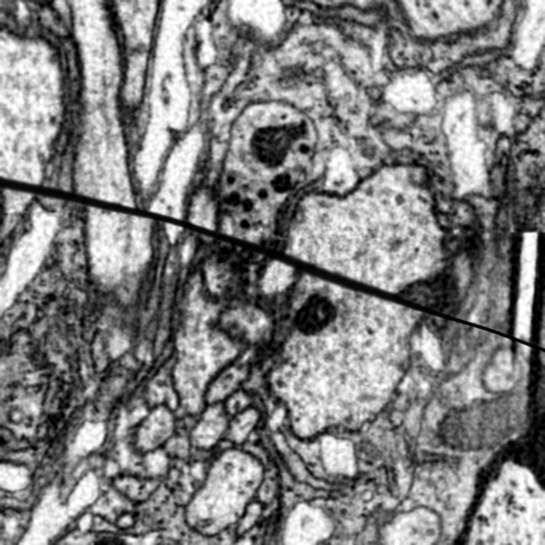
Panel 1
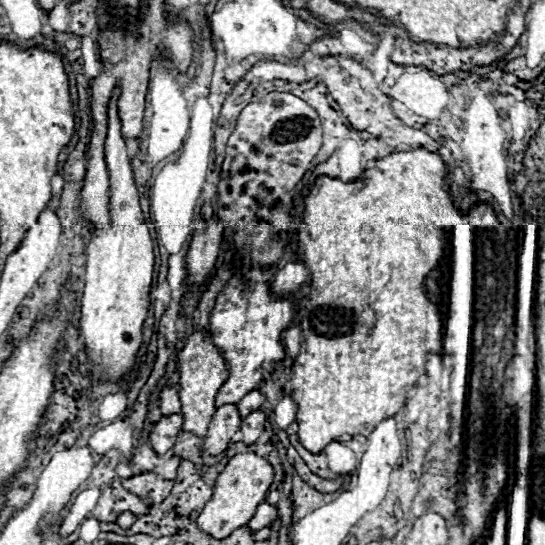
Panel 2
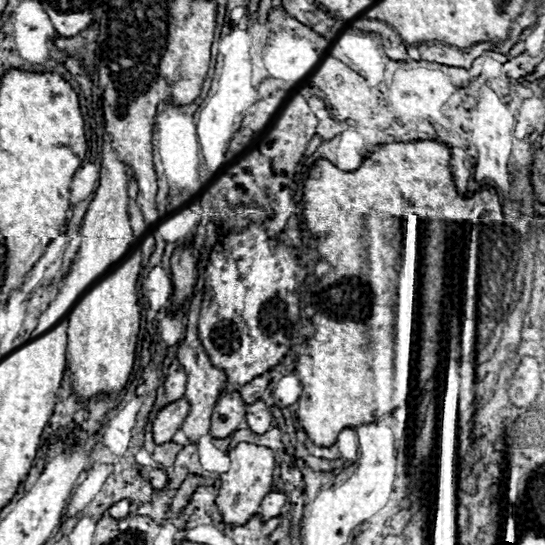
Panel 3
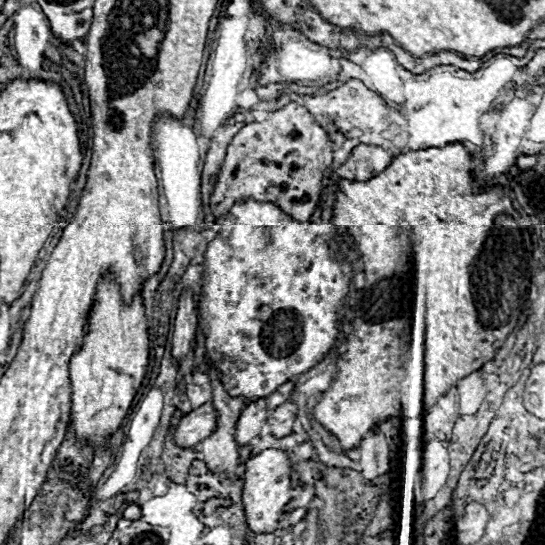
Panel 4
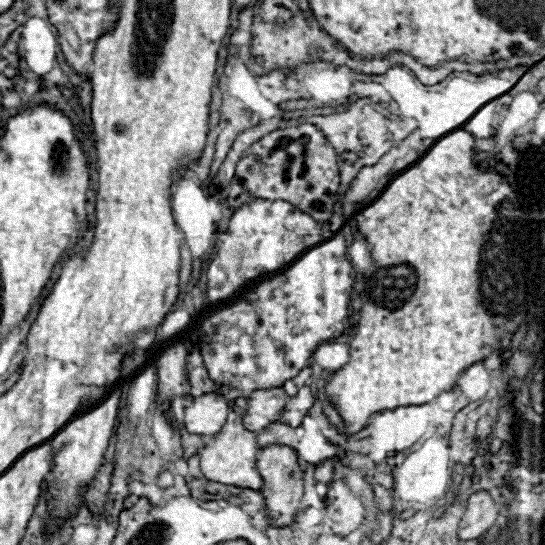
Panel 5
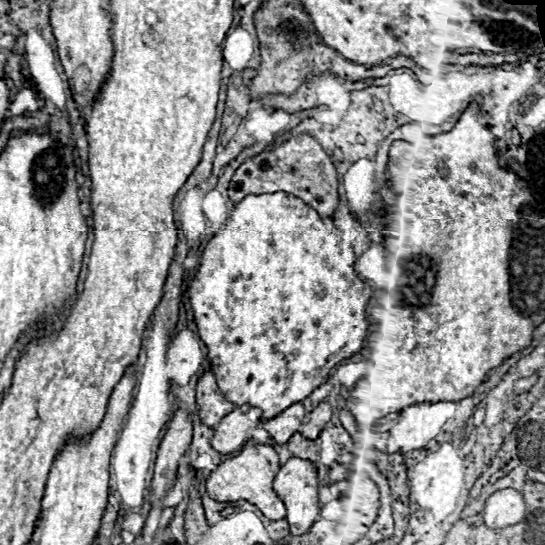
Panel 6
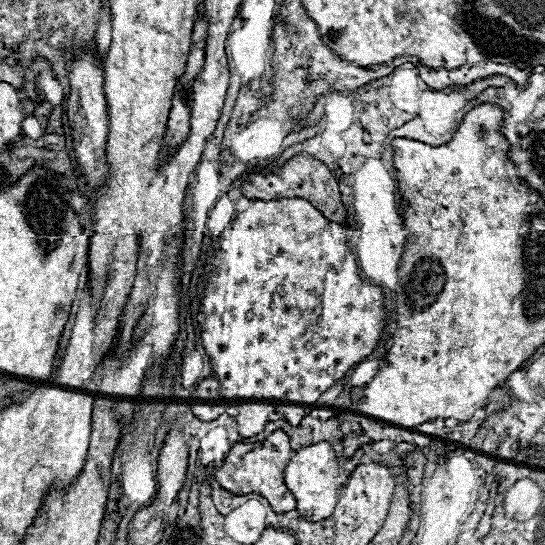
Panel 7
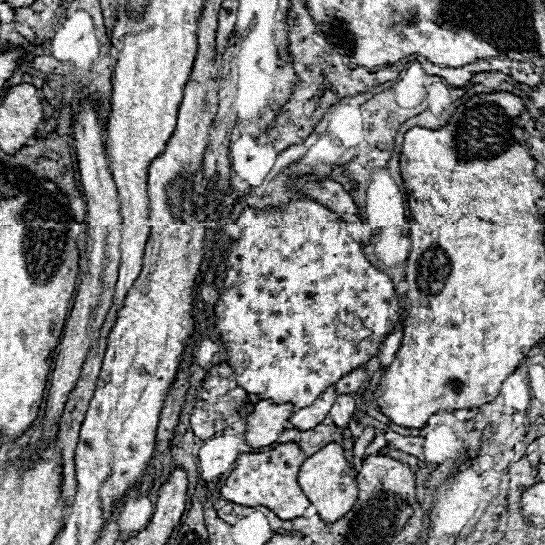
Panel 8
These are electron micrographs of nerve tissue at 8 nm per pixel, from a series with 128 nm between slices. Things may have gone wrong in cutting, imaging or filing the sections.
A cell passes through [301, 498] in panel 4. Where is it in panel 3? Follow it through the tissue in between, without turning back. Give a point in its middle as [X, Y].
[272, 507]

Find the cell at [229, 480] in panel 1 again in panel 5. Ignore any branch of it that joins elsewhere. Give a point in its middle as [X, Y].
[282, 480]

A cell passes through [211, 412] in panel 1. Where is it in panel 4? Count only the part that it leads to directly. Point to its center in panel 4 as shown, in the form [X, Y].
[250, 422]

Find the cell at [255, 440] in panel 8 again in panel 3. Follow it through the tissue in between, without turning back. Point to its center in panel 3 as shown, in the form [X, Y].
[172, 417]

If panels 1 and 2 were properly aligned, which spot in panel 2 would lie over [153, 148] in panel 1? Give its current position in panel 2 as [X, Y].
[155, 140]

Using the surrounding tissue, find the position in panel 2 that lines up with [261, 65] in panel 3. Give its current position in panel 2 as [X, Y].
[251, 53]

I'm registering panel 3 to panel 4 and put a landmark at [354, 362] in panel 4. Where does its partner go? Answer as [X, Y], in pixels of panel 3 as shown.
[347, 353]

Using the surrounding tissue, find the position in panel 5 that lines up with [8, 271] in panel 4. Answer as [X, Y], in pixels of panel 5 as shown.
[14, 278]

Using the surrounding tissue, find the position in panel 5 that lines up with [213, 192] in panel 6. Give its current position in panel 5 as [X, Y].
[220, 194]

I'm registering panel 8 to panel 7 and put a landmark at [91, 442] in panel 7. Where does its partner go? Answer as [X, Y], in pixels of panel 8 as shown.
[88, 454]

